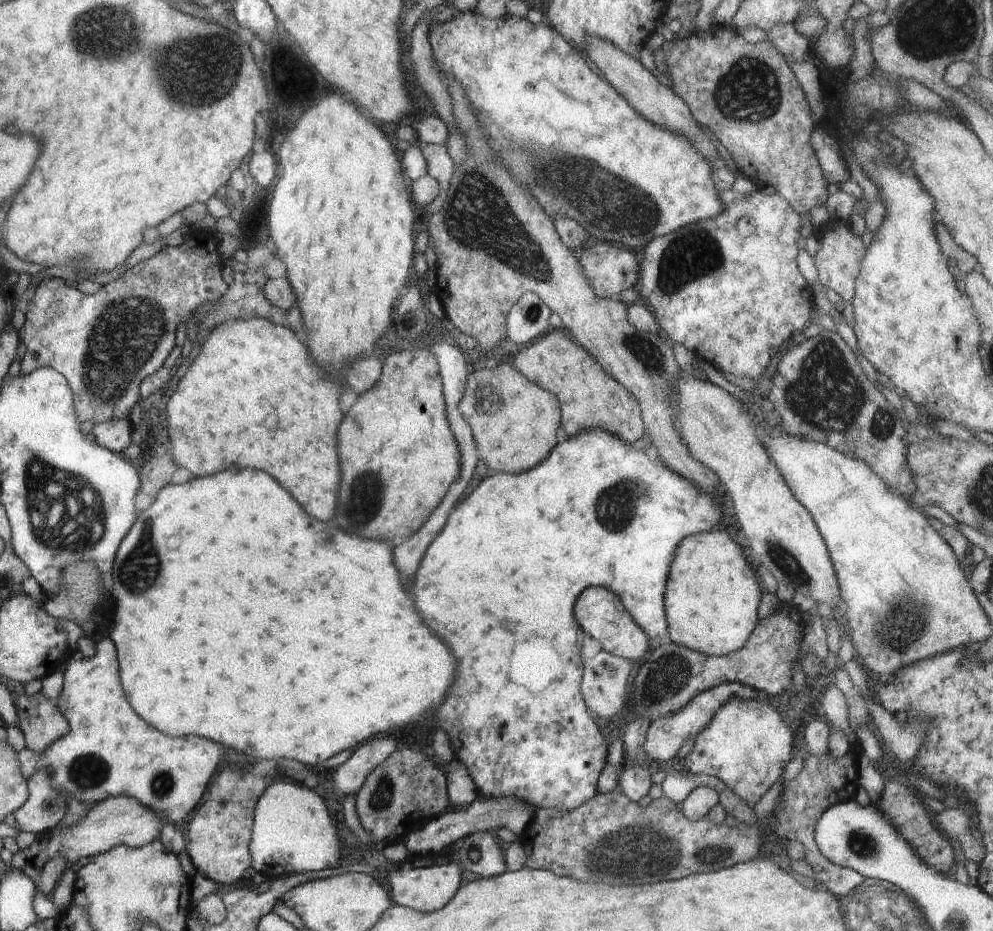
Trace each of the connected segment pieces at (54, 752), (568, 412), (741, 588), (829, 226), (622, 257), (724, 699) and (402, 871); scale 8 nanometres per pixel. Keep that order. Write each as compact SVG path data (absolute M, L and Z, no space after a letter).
M104 638L96 643L96 654L92 658L75 660L71 657L68 659L65 671L63 672L64 686L60 696L56 699L56 706L62 713L62 716L68 721L69 731L63 734L61 738L57 738L51 742L43 750L43 753L37 756L37 771L27 778L27 789L29 792L28 800L12 813L16 822L20 826L21 831L33 832L35 835L45 835L57 828L61 824L61 820L65 815L67 809L67 798L64 796L67 793L72 799L76 799L86 805L93 805L94 803L106 800L108 797L125 796L132 797L141 802L145 807L155 811L158 814L165 816L168 823L173 824L177 829L183 830L186 824L187 816L192 812L192 809L199 804L200 798L204 796L204 790L207 789L208 783L213 774L217 770L218 760L222 760L221 756L223 748L221 744L216 744L214 741L199 737L196 735L188 735L185 737L173 737L150 726L143 718L140 718L136 711L130 706L123 688L121 687L121 678L119 675L119 660L115 644L109 638Z
M557 329L544 338L540 338L538 342L527 345L525 350L511 358L511 362L530 382L544 386L544 390L552 392L560 400L560 404L562 404L562 428L568 436L574 436L574 434L588 429L605 429L619 437L621 441L631 445L636 440L640 440L646 433L641 410L634 395L616 379L609 377L590 352L580 345L577 346L574 339L564 329Z
M704 531L684 537L675 550L664 591L665 615L670 640L708 656L723 657L740 650L756 628L762 594L756 572L742 556L740 547L726 531Z
M819 215L817 221L816 233L821 240L821 247L813 259L819 274L819 282L825 287L832 288L844 303L851 303L854 300L855 286L866 250L862 239L856 236L850 226L840 220L832 220Z
M602 241L580 249L578 260L588 284L599 299L618 299L620 292L638 286L639 261L630 250Z
M724 683L696 695L681 711L676 714L656 719L649 724L649 730L643 744L643 750L654 760L670 760L677 756L680 747L686 741L694 741L695 738L709 725L716 711L724 706L730 699L756 700L758 691L747 687L742 683Z
M408 855L407 859L397 864L396 870L388 873L390 894L396 905L402 905L419 913L431 913L444 908L456 891L460 889L463 868L457 859L450 855Z

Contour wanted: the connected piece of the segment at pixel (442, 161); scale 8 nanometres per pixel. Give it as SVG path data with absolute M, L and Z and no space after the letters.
M414 136L412 142L416 142L422 151L423 157L428 165L427 173L433 179L436 179L439 184L438 196L426 210L428 216L441 209L441 206L447 197L447 190L456 165L450 158L450 155L448 155L445 145L424 144L417 136Z

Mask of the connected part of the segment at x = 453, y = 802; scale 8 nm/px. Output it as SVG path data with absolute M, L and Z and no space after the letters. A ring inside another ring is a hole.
M452 758L449 762L448 774L445 777L450 808L466 809L478 798L475 784L464 770L464 765L458 764L458 758Z

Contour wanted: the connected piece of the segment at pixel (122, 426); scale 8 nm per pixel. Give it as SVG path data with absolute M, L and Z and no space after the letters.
M126 416L124 419L96 423L92 431L95 436L93 441L112 452L122 454L131 444L133 428L129 421Z

